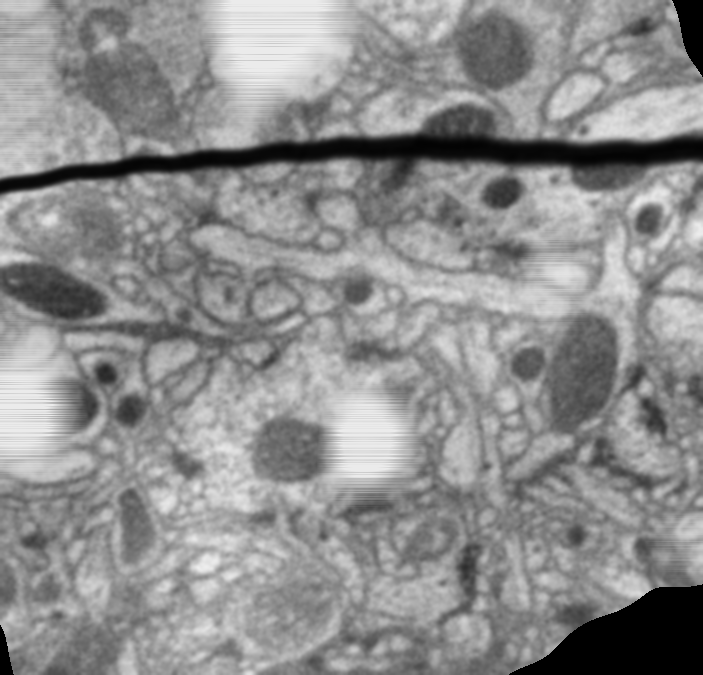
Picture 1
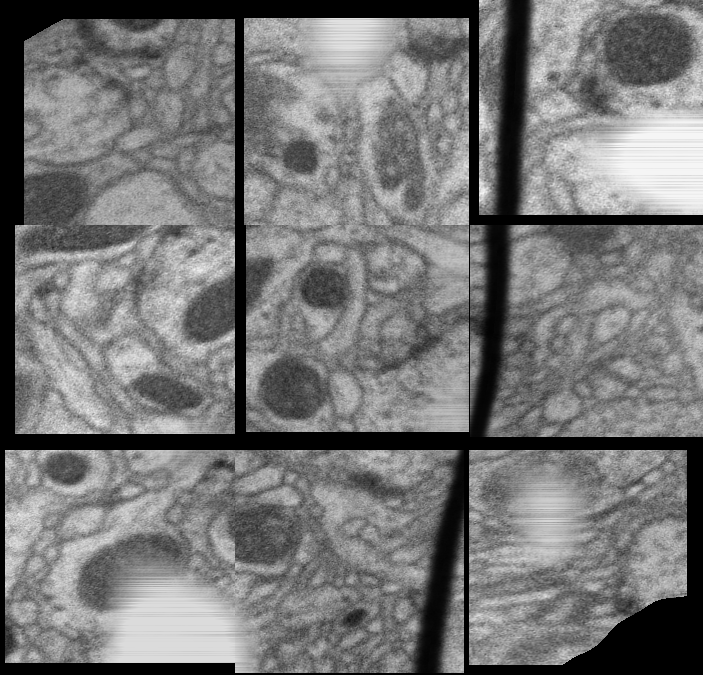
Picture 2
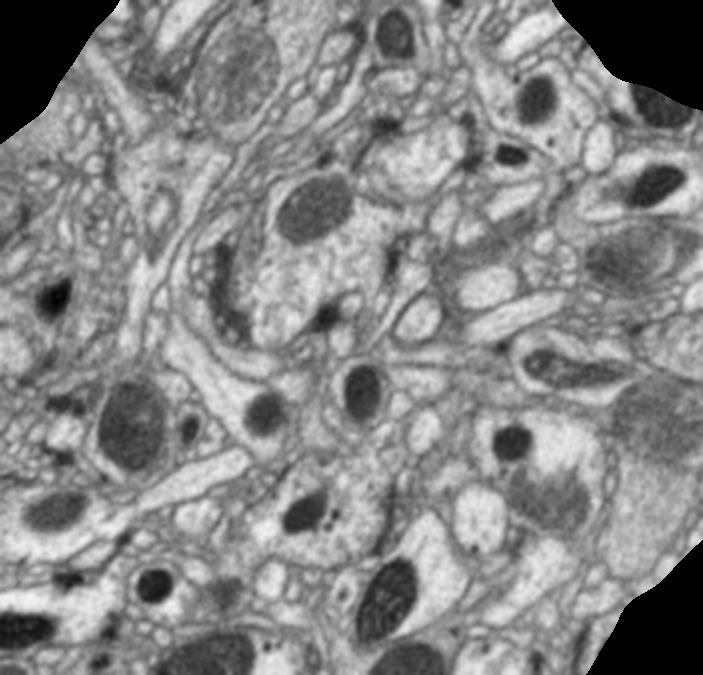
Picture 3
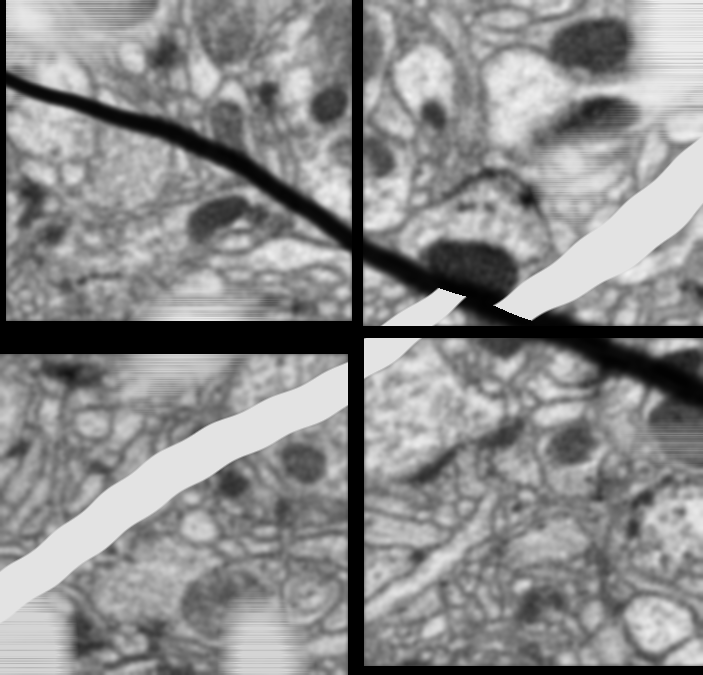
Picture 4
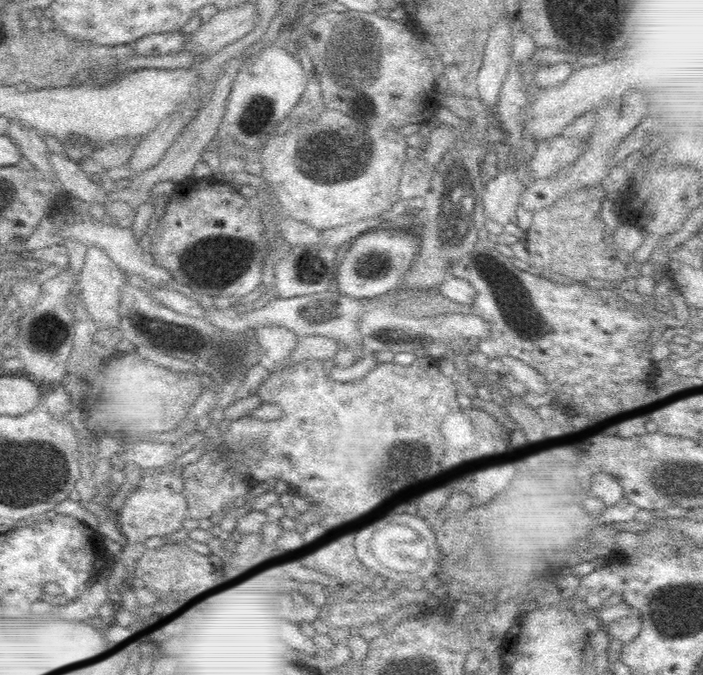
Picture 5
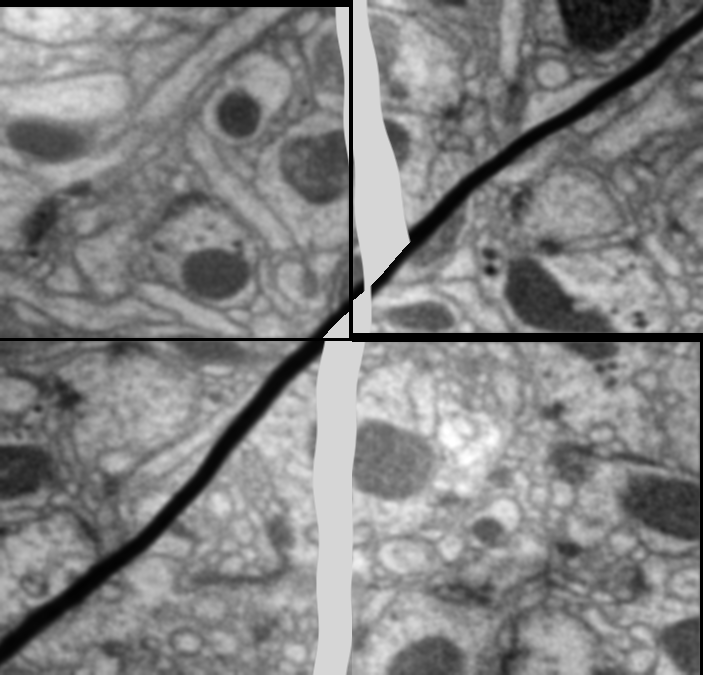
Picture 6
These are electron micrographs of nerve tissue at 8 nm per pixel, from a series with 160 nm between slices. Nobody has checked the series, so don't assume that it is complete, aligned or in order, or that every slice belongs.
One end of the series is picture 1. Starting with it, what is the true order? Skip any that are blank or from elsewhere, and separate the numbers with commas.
1, 3, 2, 4, 5, 6

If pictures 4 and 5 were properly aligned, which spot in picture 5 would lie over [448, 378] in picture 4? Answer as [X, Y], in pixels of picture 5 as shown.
[289, 408]

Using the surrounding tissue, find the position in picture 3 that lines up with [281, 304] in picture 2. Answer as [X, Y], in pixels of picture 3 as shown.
[337, 447]

